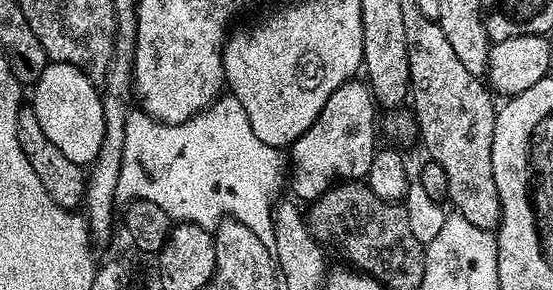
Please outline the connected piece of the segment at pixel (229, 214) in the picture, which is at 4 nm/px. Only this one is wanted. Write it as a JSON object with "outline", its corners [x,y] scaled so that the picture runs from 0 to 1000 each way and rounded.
{"outline":[[[398,331],[373,379],[324,434],[286,421],[255,386],[237,386],[228,431],[224,538],[217,566],[217,621],[210,634],[210,686],[215,700],[275,690],[289,703],[316,769],[351,766],[385,797],[394,769],[410,752],[441,772],[485,852],[495,845],[495,714],[503,624],[510,614],[510,545],[505,507],[477,497],[456,455],[448,428],[448,386],[421,331]]]}

